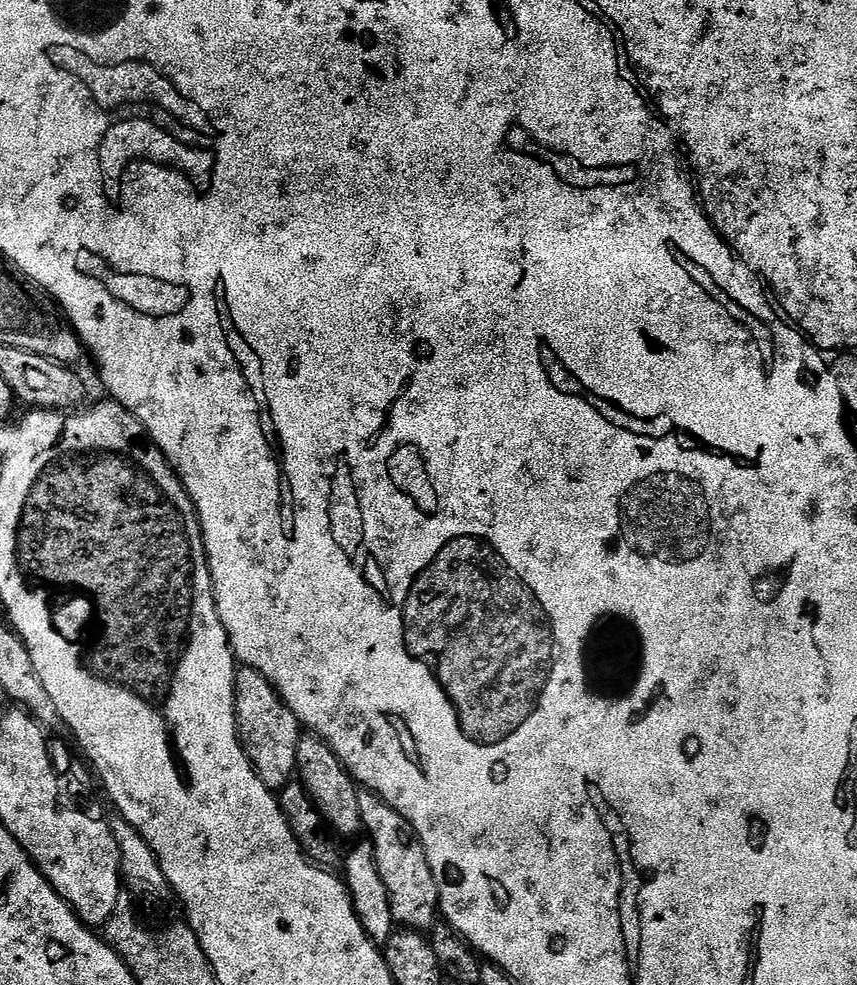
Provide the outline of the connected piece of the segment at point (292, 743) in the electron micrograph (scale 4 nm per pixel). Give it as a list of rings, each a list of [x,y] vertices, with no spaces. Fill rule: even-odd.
[[[241,667],[236,674],[236,727],[240,730],[240,745],[250,758],[258,778],[273,790],[293,783],[296,767],[296,747],[302,735],[302,725],[284,705],[276,687],[258,670]]]

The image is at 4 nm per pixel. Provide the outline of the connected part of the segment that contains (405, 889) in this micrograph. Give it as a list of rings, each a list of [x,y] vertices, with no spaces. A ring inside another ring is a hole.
[[[361,791],[358,807],[362,810],[362,822],[366,832],[372,835],[370,843],[376,852],[378,874],[382,874],[382,882],[386,882],[397,925],[417,930],[431,929],[438,920],[440,895],[434,870],[430,870],[430,862],[419,836],[410,826],[410,822],[406,822],[406,818],[398,814],[398,810],[394,810],[373,792]]]

